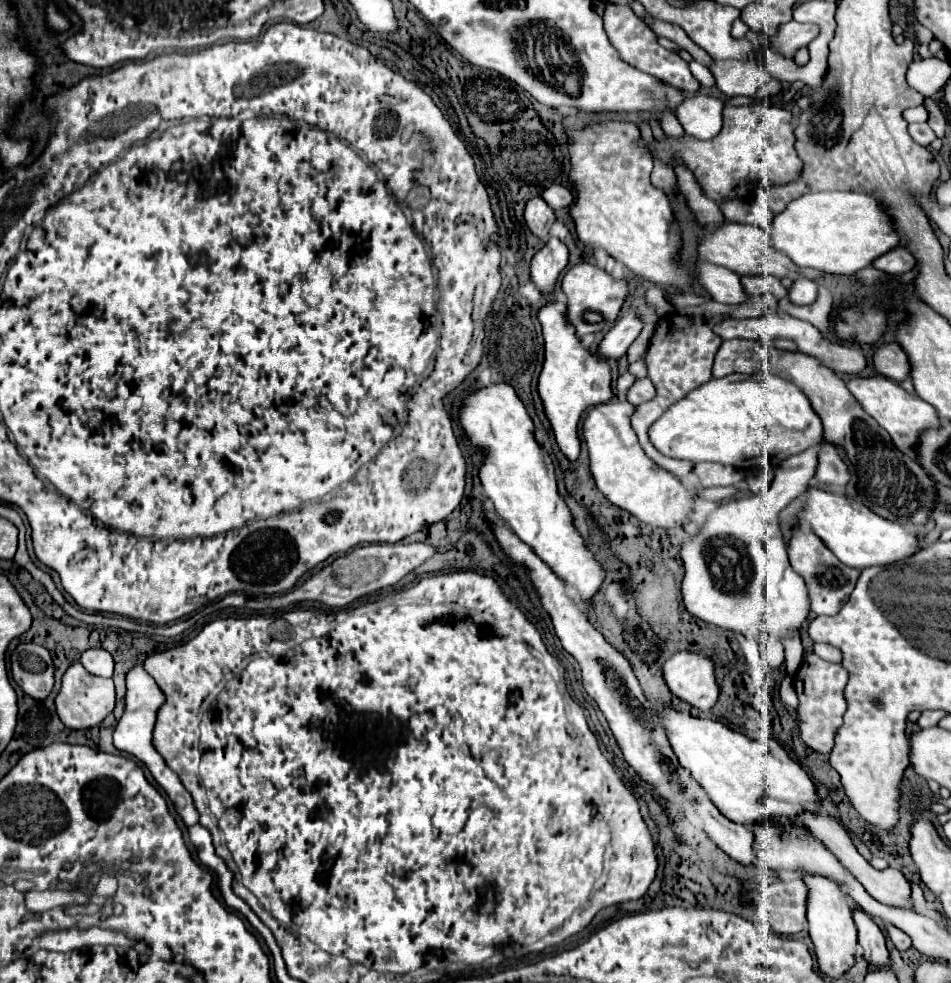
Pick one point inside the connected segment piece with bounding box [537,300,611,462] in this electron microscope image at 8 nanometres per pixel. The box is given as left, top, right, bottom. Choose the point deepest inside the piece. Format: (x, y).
(572, 379)

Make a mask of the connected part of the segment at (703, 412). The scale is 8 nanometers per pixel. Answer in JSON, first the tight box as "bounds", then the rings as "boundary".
{"bounds":[649,372,823,466],"boundary":[[[767,372],[761,374],[729,374],[723,378],[711,378],[699,388],[691,390],[685,398],[675,402],[655,424],[649,428],[651,444],[669,458],[689,460],[689,462],[719,462],[729,466],[743,466],[743,460],[757,456],[757,452],[777,456],[785,460],[789,456],[801,454],[807,448],[823,444],[823,422],[813,410],[809,398],[791,382],[771,376]]]}

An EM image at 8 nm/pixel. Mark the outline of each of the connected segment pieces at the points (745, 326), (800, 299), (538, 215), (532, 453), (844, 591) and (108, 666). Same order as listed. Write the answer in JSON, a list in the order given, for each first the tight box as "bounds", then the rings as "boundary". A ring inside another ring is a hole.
[{"bounds":[715,308,865,374],"boundary":[[[777,308],[775,312],[771,314],[765,314],[761,318],[749,318],[749,320],[735,320],[735,318],[729,318],[729,320],[723,320],[721,324],[715,326],[715,332],[723,338],[723,340],[729,340],[729,338],[745,338],[745,340],[759,340],[763,344],[773,344],[775,340],[793,340],[797,344],[797,350],[807,354],[807,356],[813,356],[817,358],[823,366],[835,370],[835,372],[845,372],[845,374],[859,374],[863,368],[865,368],[865,358],[861,352],[857,350],[851,350],[847,348],[845,344],[839,344],[839,342],[831,342],[827,338],[823,338],[819,334],[819,330],[805,322],[805,320],[799,320],[799,318],[793,318],[789,316],[787,312],[783,312],[781,308]]]},{"bounds":[789,280,817,306],"boundary":[[[799,280],[799,284],[793,284],[789,292],[789,300],[795,306],[807,306],[817,300],[817,284],[813,280]]]},{"bounds":[523,196,555,242],"boundary":[[[541,196],[531,198],[531,200],[525,204],[523,218],[525,218],[525,224],[527,224],[527,228],[531,230],[531,234],[535,234],[539,240],[545,242],[547,236],[549,236],[549,228],[551,228],[551,224],[555,222],[555,214],[553,214],[553,210],[549,208],[549,204],[543,202]]]},{"bounds":[459,382,605,602],"boundary":[[[499,382],[471,392],[459,408],[459,422],[471,448],[483,458],[479,480],[497,514],[541,560],[555,568],[561,580],[577,590],[581,602],[587,602],[597,592],[605,572],[573,528],[571,512],[557,492],[553,462],[535,442],[533,420],[513,386]]]},{"bounds":[789,530,861,616],"boundary":[[[795,530],[793,538],[789,542],[789,560],[791,560],[791,566],[795,568],[795,572],[801,574],[807,584],[811,610],[815,614],[827,614],[827,616],[837,614],[841,610],[841,604],[845,604],[849,600],[849,594],[853,592],[855,582],[861,574],[859,570],[841,564],[837,560],[837,556],[813,532]]]},{"bounds":[79,648,113,678],"boundary":[[[91,648],[91,650],[83,652],[79,662],[85,666],[87,672],[91,672],[95,676],[103,676],[103,678],[113,676],[113,658],[103,648]]]}]

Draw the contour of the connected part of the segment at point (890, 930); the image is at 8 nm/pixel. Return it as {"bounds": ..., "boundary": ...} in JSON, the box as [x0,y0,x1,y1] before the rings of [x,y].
{"bounds":[885,924,913,950],"boundary":[[[885,924],[885,928],[887,928],[887,934],[889,934],[889,938],[891,938],[891,942],[895,944],[897,950],[907,950],[907,948],[913,946],[911,944],[911,938],[905,932],[901,932],[899,928],[895,928],[891,924]]]}

